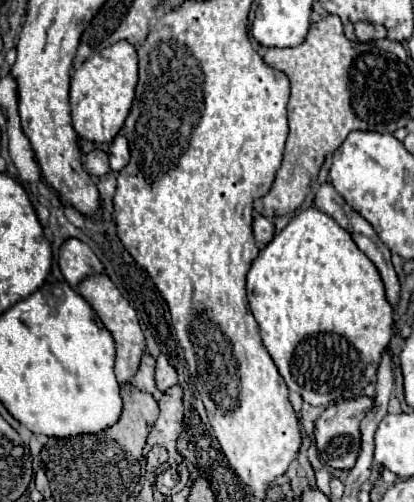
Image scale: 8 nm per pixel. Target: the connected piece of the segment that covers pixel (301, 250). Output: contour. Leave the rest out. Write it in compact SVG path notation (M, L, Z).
M309 207L305 211L299 211L287 225L283 231L279 231L267 245L265 249L259 253L259 257L253 261L251 265L251 271L247 273L247 301L249 301L249 307L253 311L253 317L255 321L259 323L261 327L261 339L263 339L263 345L267 347L273 363L277 365L281 377L285 379L289 391L297 391L303 401L311 403L311 405L329 405L329 403L335 403L335 401L343 401L343 399L351 399L355 397L359 391L363 391L375 377L375 371L379 367L379 357L381 357L381 351L387 347L389 339L391 339L391 325L393 325L393 309L391 305L387 303L385 299L385 289L383 289L383 281L379 277L379 271L377 267L371 263L371 259L367 259L359 247L353 243L351 235L339 227L335 223L335 219L331 219L327 213L319 211L317 207Z

